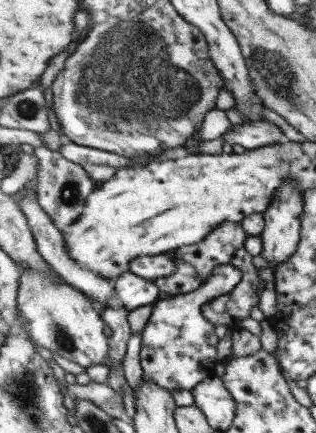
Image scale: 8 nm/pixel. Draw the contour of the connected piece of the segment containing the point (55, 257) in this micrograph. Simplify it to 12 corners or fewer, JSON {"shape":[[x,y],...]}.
{"shape":[[36,180],[18,192],[38,252],[67,283],[107,307],[114,281],[69,255],[65,235],[39,205]]}

